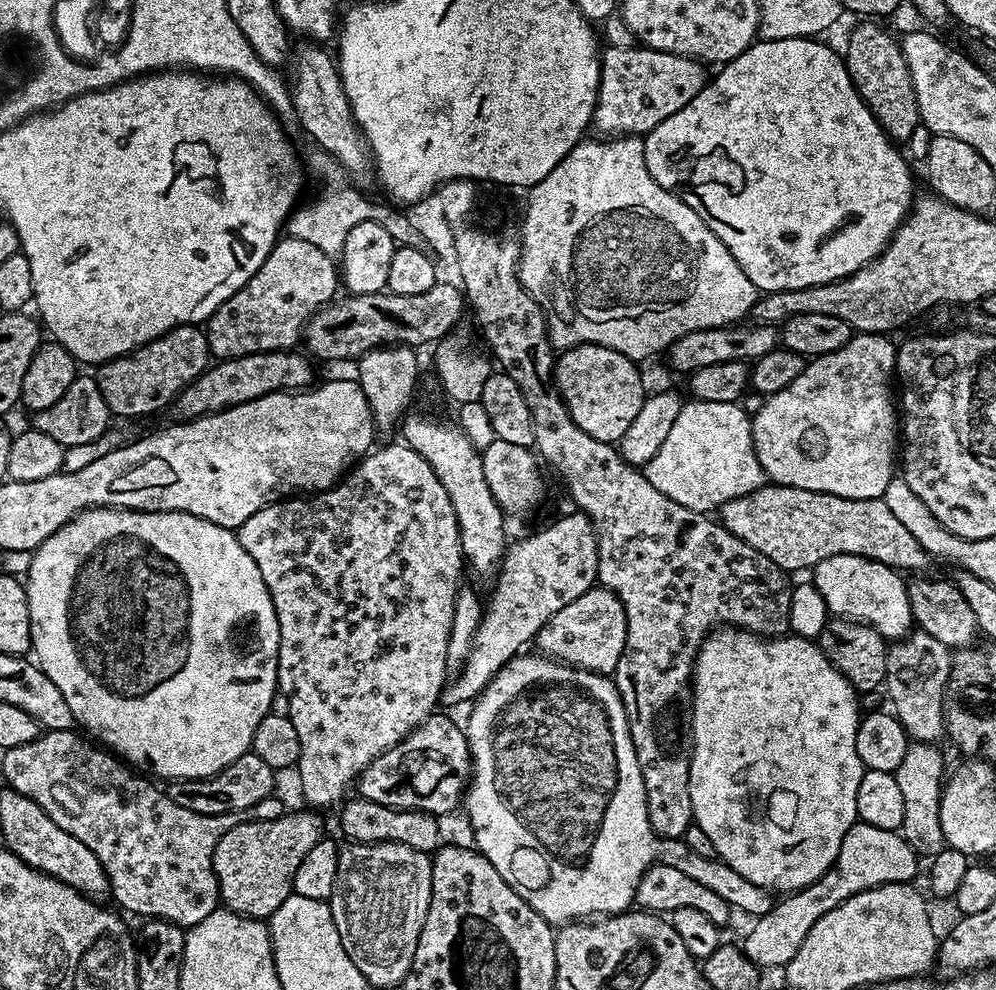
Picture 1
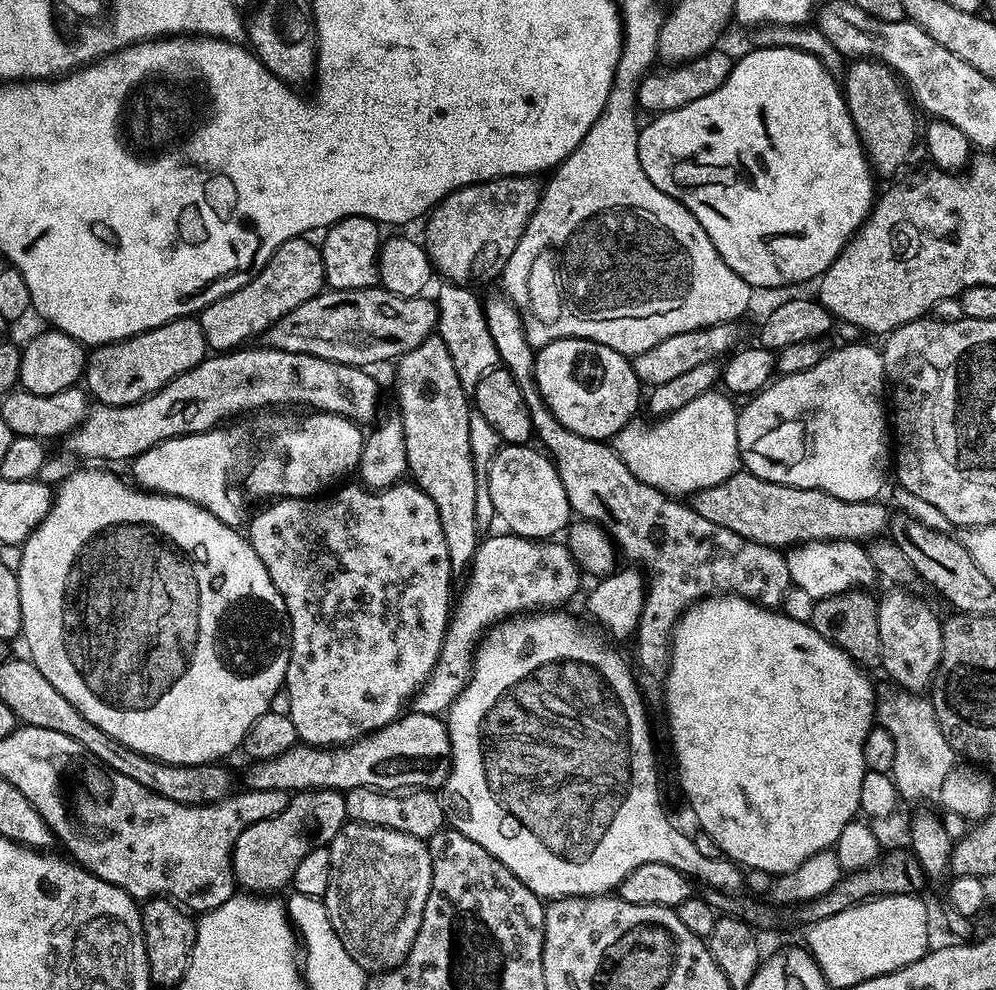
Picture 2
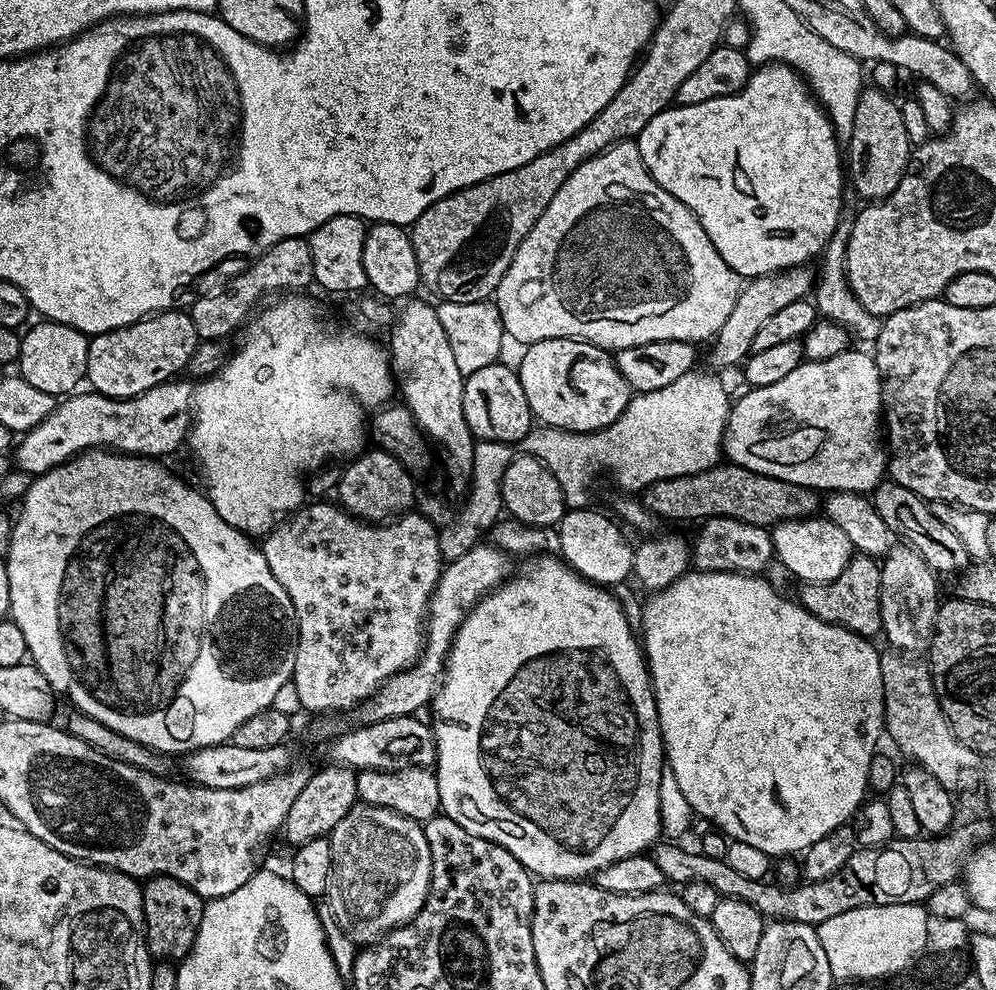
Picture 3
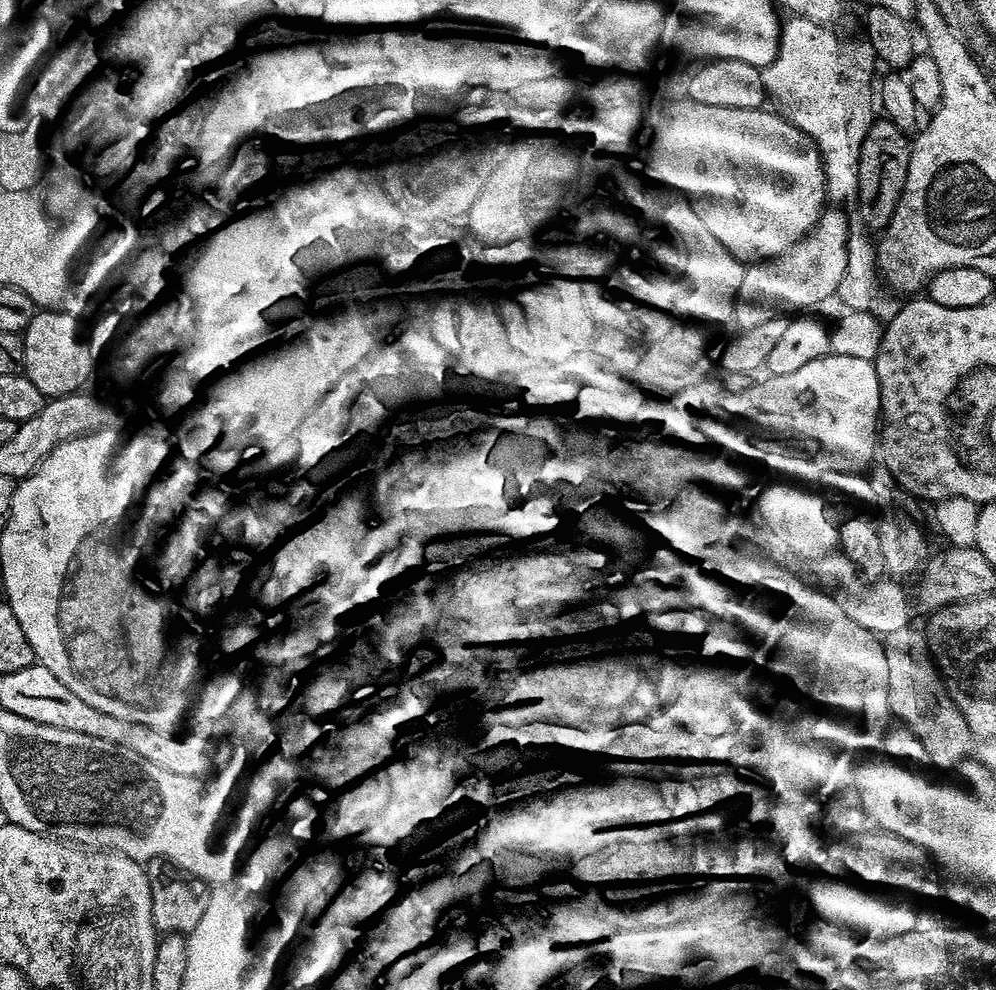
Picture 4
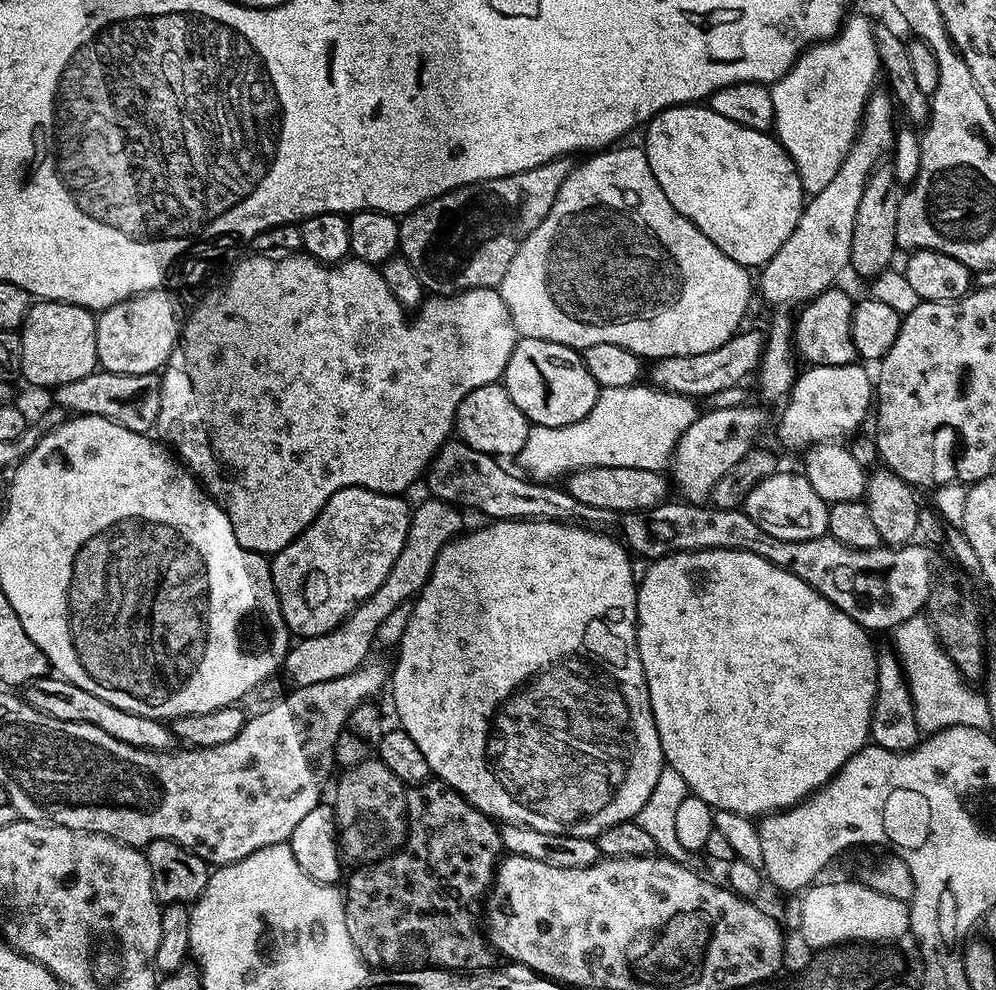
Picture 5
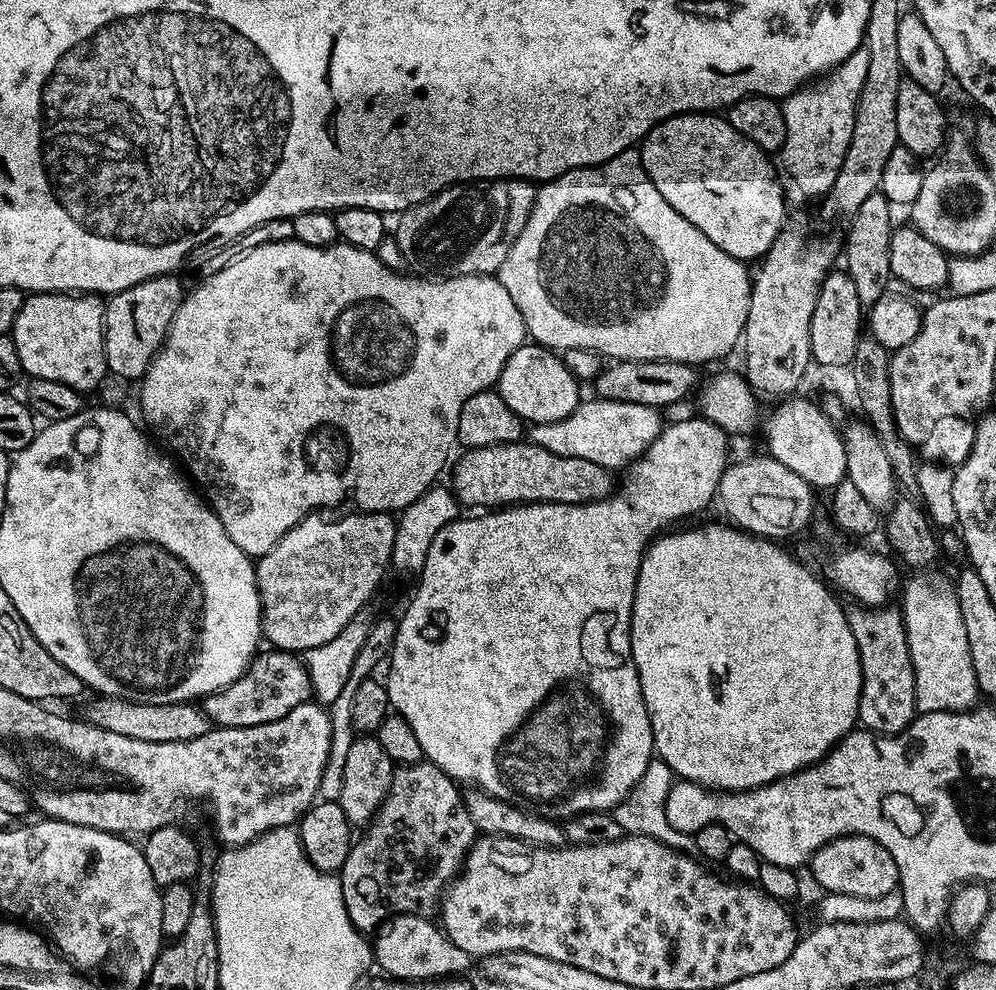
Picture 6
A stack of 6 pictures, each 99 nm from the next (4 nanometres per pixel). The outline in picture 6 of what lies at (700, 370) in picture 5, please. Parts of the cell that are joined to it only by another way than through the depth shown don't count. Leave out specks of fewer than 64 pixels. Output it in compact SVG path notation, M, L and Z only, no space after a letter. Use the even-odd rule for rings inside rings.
M621 360L612 362L594 381L595 395L602 400L644 404L652 409L664 410L667 404L676 404L695 393L697 369L680 360Z

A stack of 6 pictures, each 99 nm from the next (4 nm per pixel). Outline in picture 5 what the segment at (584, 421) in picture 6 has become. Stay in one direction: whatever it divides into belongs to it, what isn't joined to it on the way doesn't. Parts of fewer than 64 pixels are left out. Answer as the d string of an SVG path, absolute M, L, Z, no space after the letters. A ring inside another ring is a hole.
M646 384L601 389L597 393L594 407L586 416L586 419L592 420L592 428L588 428L588 432L592 432L592 436L588 436L588 444L592 444L592 456L596 456L596 460L592 460L592 468L627 468L632 464L632 469L665 469L671 461L678 438L696 420L698 409L694 404L691 397L674 395Z

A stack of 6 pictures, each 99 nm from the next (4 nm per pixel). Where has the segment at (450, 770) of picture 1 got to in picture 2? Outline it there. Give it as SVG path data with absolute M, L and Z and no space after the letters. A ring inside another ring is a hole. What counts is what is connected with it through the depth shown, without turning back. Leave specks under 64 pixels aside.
M408 710L394 722L382 726L376 732L369 732L361 740L352 744L341 744L334 748L315 748L312 744L297 742L286 754L278 754L278 758L253 760L247 765L248 784L251 791L278 790L295 794L308 792L312 788L330 788L335 792L348 792L351 788L377 788L379 792L395 792L397 790L429 790L443 789L452 769L452 743L447 723L440 716L422 714Z

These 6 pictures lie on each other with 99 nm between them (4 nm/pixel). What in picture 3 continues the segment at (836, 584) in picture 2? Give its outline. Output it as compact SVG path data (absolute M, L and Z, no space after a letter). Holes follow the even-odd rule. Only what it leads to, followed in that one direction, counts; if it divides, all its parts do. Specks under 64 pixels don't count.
M813 514L799 520L783 520L771 529L772 551L775 559L792 576L805 580L808 586L823 586L828 584L842 570L846 570L846 562L854 554L850 538L834 522L827 518L821 518Z

